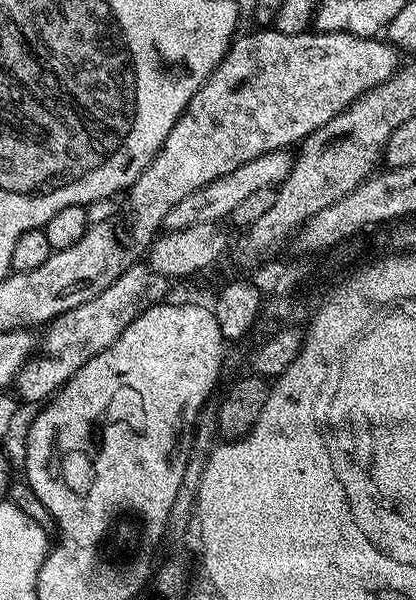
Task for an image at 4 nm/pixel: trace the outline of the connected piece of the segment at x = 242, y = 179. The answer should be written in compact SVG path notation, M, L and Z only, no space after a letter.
M287 149L269 151L265 155L257 155L257 159L249 159L237 171L229 171L229 175L213 179L205 187L197 187L197 191L192 191L190 195L185 195L181 203L176 203L169 210L169 215L165 215L162 228L167 231L174 229L184 229L185 227L197 227L197 223L223 223L228 220L237 207L237 203L244 201L252 191L257 191L261 187L277 187L289 175L292 158Z

